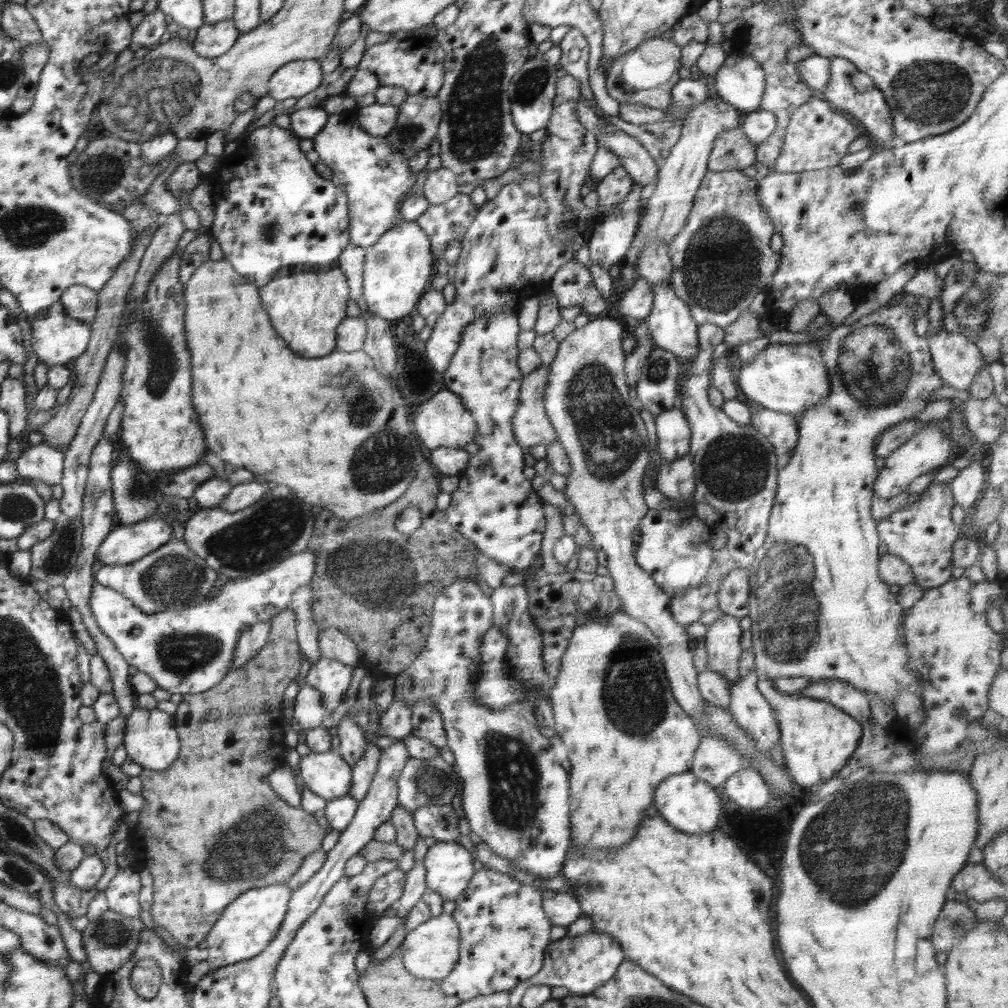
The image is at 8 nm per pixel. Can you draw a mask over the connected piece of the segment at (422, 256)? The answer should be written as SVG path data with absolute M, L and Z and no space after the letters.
M401 221L396 228L384 233L372 246L365 249L362 274L362 294L368 311L388 320L398 320L414 313L421 296L430 287L432 276L431 244L428 235L416 221Z

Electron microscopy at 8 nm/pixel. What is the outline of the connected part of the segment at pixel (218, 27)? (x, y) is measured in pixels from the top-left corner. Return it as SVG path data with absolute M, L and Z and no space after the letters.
M226 19L216 24L202 25L196 32L192 42L194 51L198 56L220 57L232 48L240 32L233 19Z

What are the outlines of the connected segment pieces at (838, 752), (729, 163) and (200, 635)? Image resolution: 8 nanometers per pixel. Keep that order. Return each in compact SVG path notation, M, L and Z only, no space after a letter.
M760 678L757 687L768 699L776 717L781 732L779 744L786 760L785 766L793 780L810 787L836 776L858 748L862 736L861 723L824 700L814 700L799 693L778 692L772 679Z
M740 126L722 131L712 147L707 170L720 172L748 168L757 161L756 150L756 143L746 137Z
M312 549L282 556L272 568L244 580L229 579L218 594L204 598L180 612L148 614L120 591L92 584L90 607L98 628L114 642L130 666L148 674L150 679L170 694L198 694L218 685L230 672L234 650L240 635L256 621L272 620L292 600L292 594L306 586L314 576Z

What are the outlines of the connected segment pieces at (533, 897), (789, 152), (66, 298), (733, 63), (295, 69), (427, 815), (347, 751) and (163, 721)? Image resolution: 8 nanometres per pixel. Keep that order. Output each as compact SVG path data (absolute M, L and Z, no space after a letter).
M475 870L468 889L456 898L456 910L451 915L460 928L460 959L446 978L438 980L442 992L468 1001L477 996L507 991L536 975L542 968L544 952L552 942L549 937L553 925L542 909L542 894L543 891L533 885L517 882L506 874L496 873L496 870Z
M815 93L792 114L780 156L772 167L781 173L806 173L838 166L840 159L848 153L851 142L858 137L860 130L856 124L850 122L840 110L833 109L827 99Z
M87 285L71 286L59 300L67 310L67 314L80 321L92 322L96 318L98 308L97 291Z
M734 50L727 55L714 79L719 98L741 115L758 110L765 91L765 73L755 59Z
M305 59L280 67L268 80L268 96L281 102L286 98L302 98L322 84L322 69L319 60Z
M433 802L416 808L413 814L417 834L422 837L432 836L438 841L456 841L459 839L459 816L451 803L435 805Z
M342 716L340 724L337 726L338 736L340 738L340 747L338 753L342 759L351 767L358 764L360 757L368 748L364 733L354 721L353 716Z
M134 708L126 720L125 736L123 743L130 757L136 764L150 770L166 770L178 758L180 739L173 724L173 716L158 708Z

